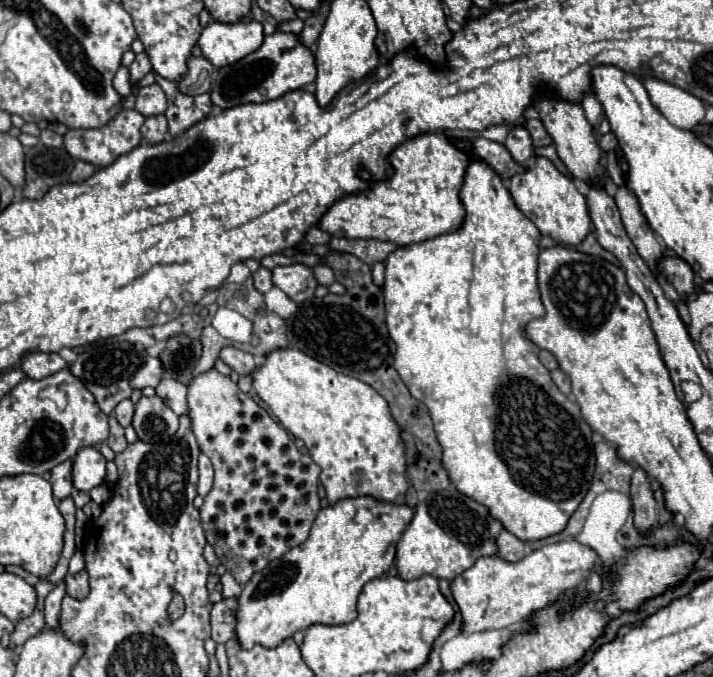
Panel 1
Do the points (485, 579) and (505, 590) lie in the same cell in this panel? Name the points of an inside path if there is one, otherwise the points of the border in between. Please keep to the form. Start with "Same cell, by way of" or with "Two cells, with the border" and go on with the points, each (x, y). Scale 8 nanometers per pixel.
Same cell, by way of (495, 584)

